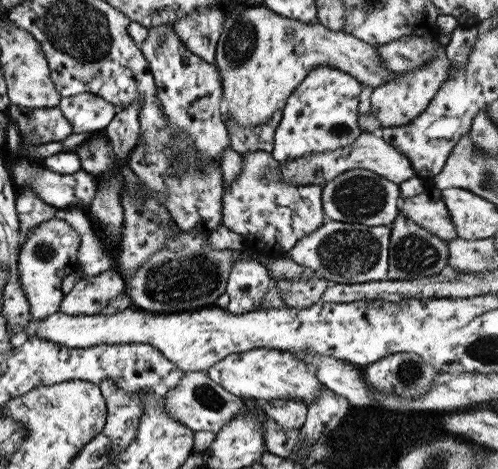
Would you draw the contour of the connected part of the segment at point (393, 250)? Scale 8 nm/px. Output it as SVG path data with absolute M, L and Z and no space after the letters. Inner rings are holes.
M399 213L390 231L388 250L390 253L388 279L414 280L437 275L447 268L449 261L449 246L438 236L434 236L424 227L417 225L408 217Z

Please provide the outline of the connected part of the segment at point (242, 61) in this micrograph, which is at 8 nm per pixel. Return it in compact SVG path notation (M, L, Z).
M246 6L236 12L225 11L225 25L218 39L215 52L215 67L222 83L222 101L219 109L225 126L239 124L254 126L268 122L280 110L290 94L304 80L304 77L317 66L331 66L342 69L348 76L356 78L364 86L382 86L392 80L396 73L385 67L377 48L343 30L330 30L320 23L306 23L280 16L266 6Z

